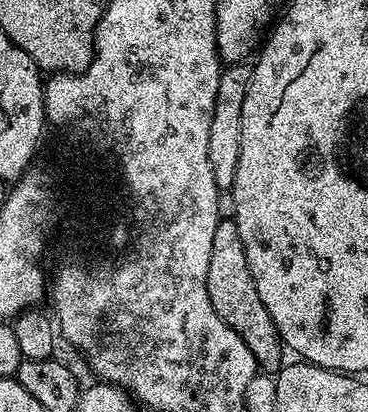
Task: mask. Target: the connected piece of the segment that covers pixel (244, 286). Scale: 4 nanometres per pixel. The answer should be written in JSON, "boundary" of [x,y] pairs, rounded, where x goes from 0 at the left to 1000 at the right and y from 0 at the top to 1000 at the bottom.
{"boundary":[[[630,532],[592,534],[584,551],[584,580],[573,587],[573,629],[563,638],[563,716],[573,726],[573,745],[584,745],[584,765],[671,833],[682,862],[693,862],[701,898],[750,908],[769,883],[769,830],[736,765],[726,765],[726,745],[715,745],[715,726],[704,726],[704,706],[693,706],[693,677],[682,677],[682,658],[671,648],[671,619],[660,609],[660,590],[649,580],[649,551]]]}

